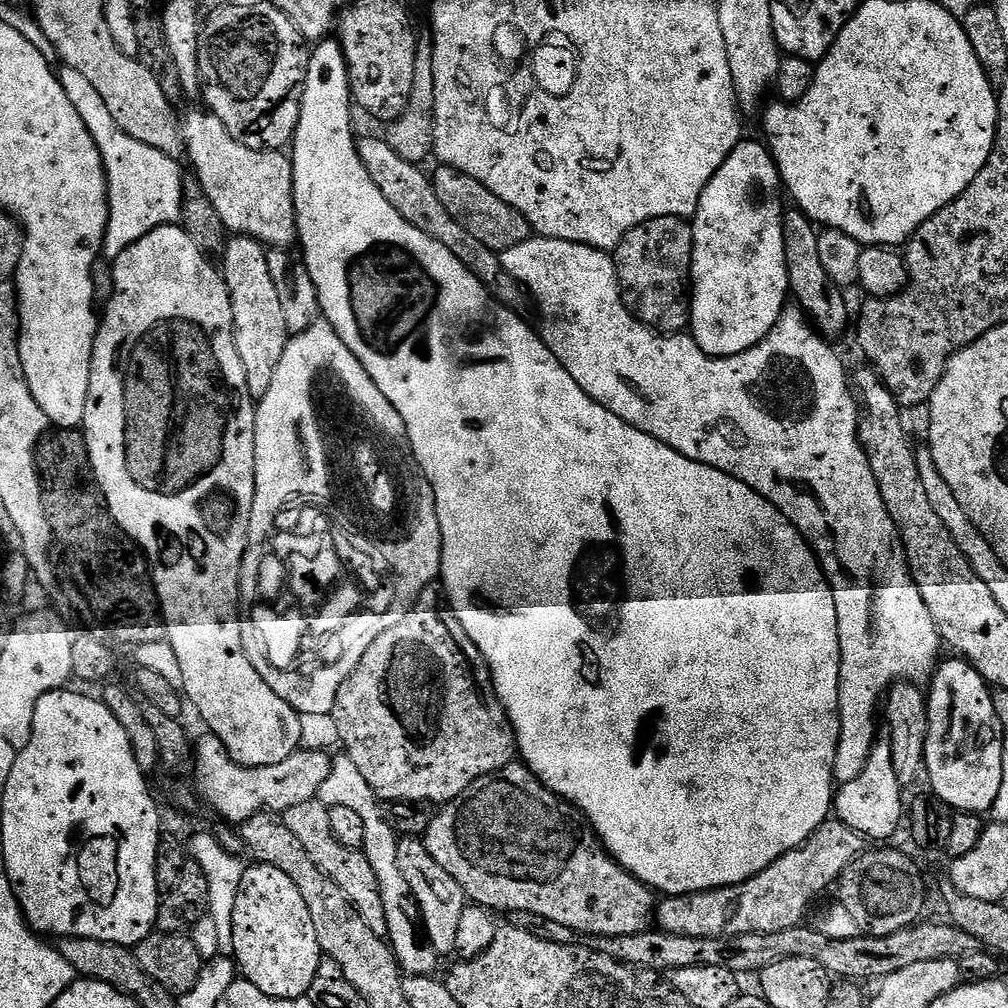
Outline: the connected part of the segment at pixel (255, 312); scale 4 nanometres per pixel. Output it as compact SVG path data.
M233 235L227 241L222 257L224 285L231 300L235 346L238 356L242 358L247 390L254 402L260 401L266 396L266 391L270 390L276 367L290 339L282 302L274 287L274 278L270 278L268 254L269 249L252 236Z

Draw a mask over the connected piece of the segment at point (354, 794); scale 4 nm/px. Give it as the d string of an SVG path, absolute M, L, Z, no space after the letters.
M340 754L340 757L337 755L333 759L330 778L326 778L326 782L322 782L322 790L318 798L329 808L346 806L350 810L355 810L362 817L362 822L366 826L366 842L362 851L366 854L370 866L374 866L374 874L378 878L382 906L386 910L386 926L388 927L386 939L391 944L397 960L400 961L401 969L408 976L433 975L437 971L435 968L438 953L432 949L432 943L428 941L427 936L422 934L417 917L413 913L413 917L408 913L410 910L413 911L414 901L408 891L406 878L402 878L402 870L398 870L396 831L386 822L381 801L374 794L374 790L370 790L370 782L366 782L366 778L362 778L358 766L354 766L354 762L347 754Z

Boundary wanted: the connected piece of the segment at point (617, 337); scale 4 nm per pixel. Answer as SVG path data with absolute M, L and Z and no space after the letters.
M533 235L531 240L522 242L518 246L510 246L510 250L499 253L499 257L500 265L502 265L503 268L505 268L507 272L520 283L521 289L523 289L527 295L528 292L532 295L532 300L536 303L537 310L540 311L540 324L538 323L538 331L540 333L540 337L544 339L544 345L546 345L554 354L554 358L558 358L558 362L562 362L562 366L566 370L566 374L570 374L570 378L574 378L574 382L578 382L578 386L582 386L582 390L586 394L590 394L590 398L594 398L594 402L598 402L598 406L606 406L606 410L610 410L610 414L618 414L618 418L622 418L622 422L626 422L630 426L634 426L634 430L642 430L642 434L650 434L658 442L662 442L666 446L670 446L674 450L678 450L686 458L690 458L694 462L702 462L711 468L717 468L726 474L730 474L734 478L738 478L742 482L746 482L746 486L750 486L750 490L754 490L758 494L762 494L762 498L766 498L770 501L771 504L774 505L775 508L777 508L778 511L780 511L780 513L782 513L782 515L784 515L784 517L786 517L789 522L804 535L804 541L812 547L812 553L816 555L817 560L820 562L820 569L823 570L824 575L828 577L828 584L832 587L832 593L834 594L834 606L838 610L838 642L840 643L838 710L840 711L840 741L838 742L838 750L836 751L836 757L834 758L834 770L832 771L832 774L837 785L845 784L846 782L854 782L854 778L858 778L858 774L862 774L862 770L866 766L867 760L872 757L872 746L878 739L878 733L876 733L876 716L878 720L878 709L881 707L882 697L885 693L887 693L888 689L897 682L931 681L938 667L938 661L941 659L940 648L942 649L942 641L940 639L940 635L938 634L938 626L934 626L934 618L930 618L930 610L926 610L926 602L922 602L922 594L918 594L918 586L912 581L912 574L908 571L908 562L904 554L904 545L900 543L900 532L894 526L894 522L886 510L886 502L882 502L882 494L878 490L878 482L874 478L874 470L870 470L870 462L866 458L863 446L860 444L860 434L858 431L860 427L860 414L858 411L857 397L854 395L853 389L850 387L850 372L847 372L847 370L844 369L844 364L838 357L836 357L835 350L828 345L831 343L829 343L825 337L821 336L820 333L816 331L815 327L810 326L808 317L805 316L803 310L801 310L799 306L785 306L782 310L782 314L778 318L778 322L770 330L770 334L766 334L766 338L762 338L762 342L758 342L758 346L756 348L746 350L737 356L708 356L700 347L697 346L696 341L692 339L691 335L661 334L645 326L641 320L637 320L636 317L633 316L627 308L625 308L624 297L620 294L620 283L616 277L616 262L607 251L598 248L591 248L585 244L579 244L578 242L566 242L565 240L550 238L549 236Z

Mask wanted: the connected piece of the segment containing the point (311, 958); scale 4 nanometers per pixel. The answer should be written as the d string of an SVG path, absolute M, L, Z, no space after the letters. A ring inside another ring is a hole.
M253 863L244 869L242 886L238 886L238 898L234 901L230 952L243 979L258 986L262 994L275 1000L298 1000L307 997L310 982L314 982L314 974L318 974L322 959L318 934L314 934L314 921L310 919L310 910L306 910L306 901L302 899L298 886L294 886L288 875L272 864Z

